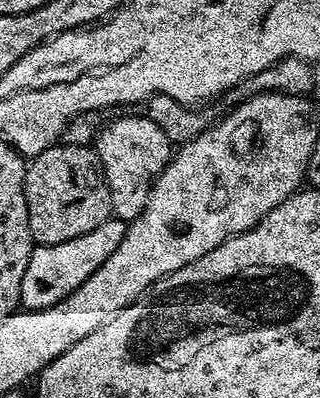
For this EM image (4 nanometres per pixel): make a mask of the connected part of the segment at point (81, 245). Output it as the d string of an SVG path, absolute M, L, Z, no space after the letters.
M113 216L98 224L98 228L86 232L86 236L66 240L66 244L36 246L22 276L20 306L25 310L45 310L73 294L86 279L98 272L98 268L102 268L102 260L106 260L106 256L110 256L110 252L122 244L125 229L126 223Z

